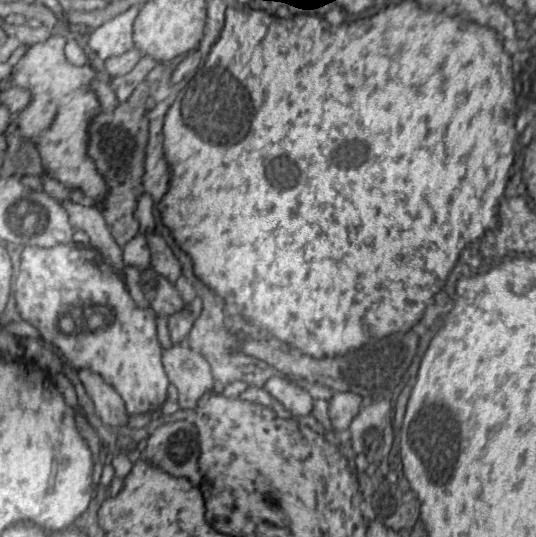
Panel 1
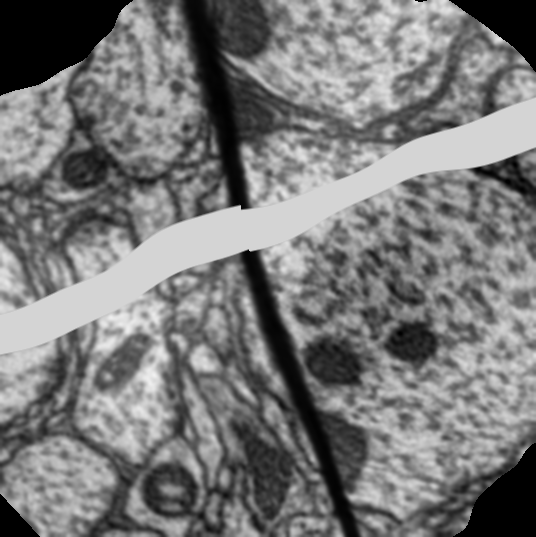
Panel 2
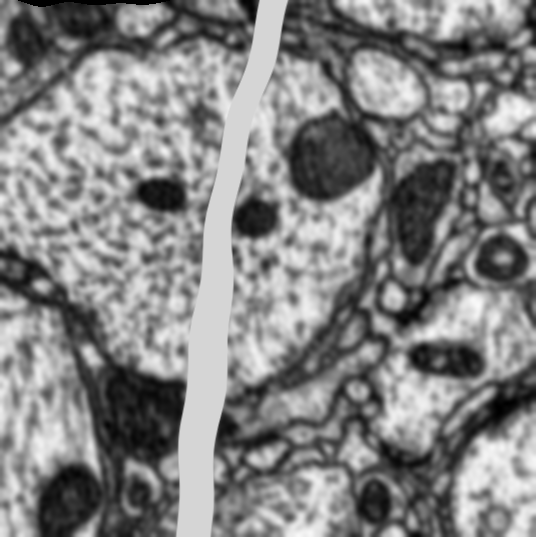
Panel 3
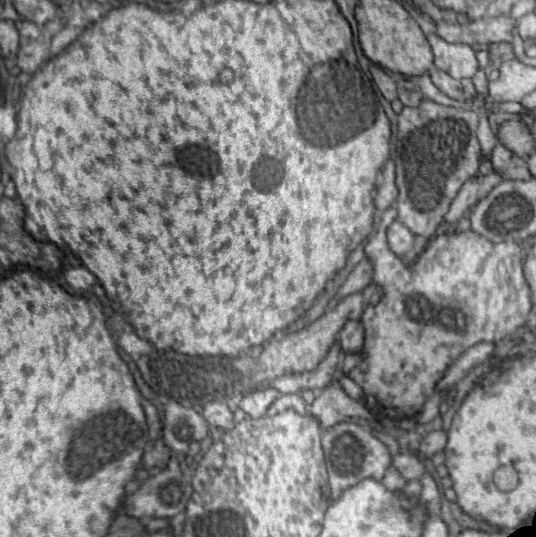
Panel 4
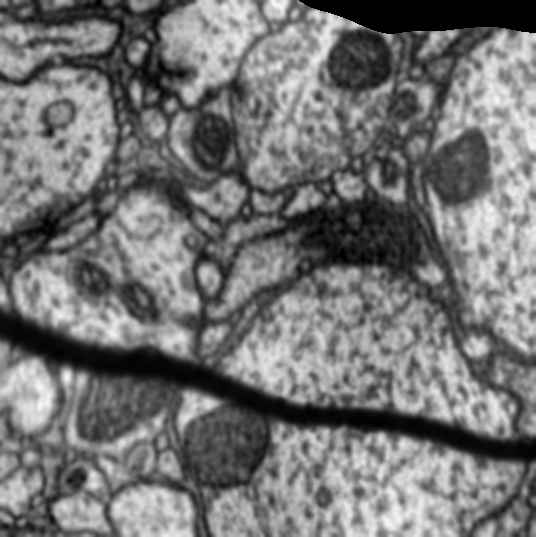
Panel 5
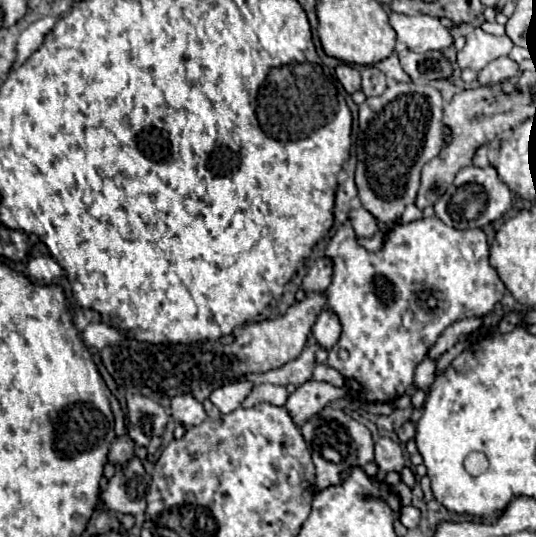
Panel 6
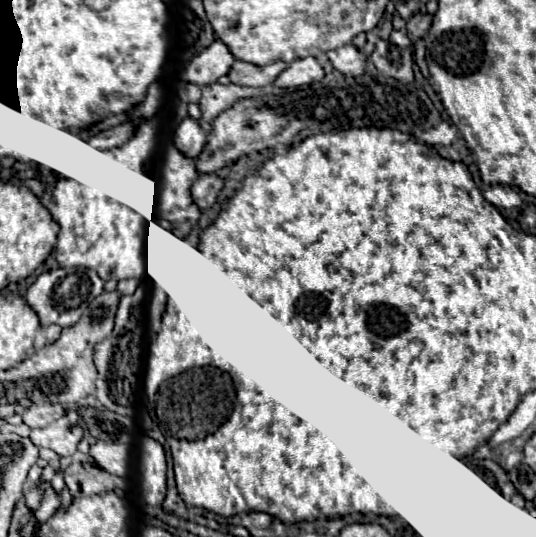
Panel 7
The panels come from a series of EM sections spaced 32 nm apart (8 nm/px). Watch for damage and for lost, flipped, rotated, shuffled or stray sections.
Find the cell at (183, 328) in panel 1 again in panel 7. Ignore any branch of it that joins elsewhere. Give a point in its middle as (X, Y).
(188, 136)

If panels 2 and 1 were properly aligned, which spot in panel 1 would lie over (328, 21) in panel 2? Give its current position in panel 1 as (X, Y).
(513, 389)

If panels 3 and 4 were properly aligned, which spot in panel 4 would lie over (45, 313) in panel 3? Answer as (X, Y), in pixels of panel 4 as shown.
(82, 306)

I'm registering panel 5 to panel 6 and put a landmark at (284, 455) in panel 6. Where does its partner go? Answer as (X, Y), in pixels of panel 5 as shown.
(258, 128)

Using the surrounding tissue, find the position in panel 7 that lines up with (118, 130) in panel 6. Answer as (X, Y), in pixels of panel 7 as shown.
(428, 332)

